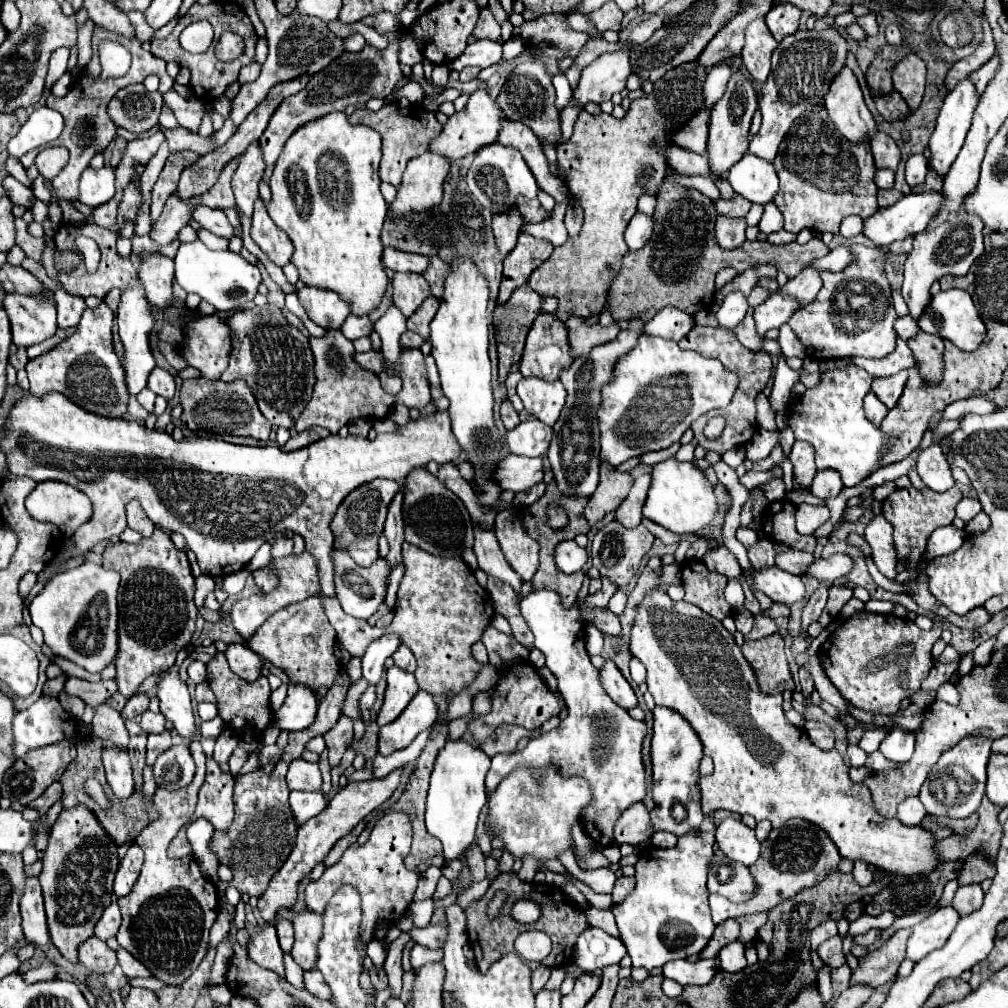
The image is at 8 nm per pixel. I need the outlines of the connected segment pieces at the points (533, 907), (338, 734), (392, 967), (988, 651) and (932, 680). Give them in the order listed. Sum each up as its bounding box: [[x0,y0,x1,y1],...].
[[511,901,540,923],[324,715,352,765],[384,933,410,997],[974,637,996,665],[922,663,956,691]]

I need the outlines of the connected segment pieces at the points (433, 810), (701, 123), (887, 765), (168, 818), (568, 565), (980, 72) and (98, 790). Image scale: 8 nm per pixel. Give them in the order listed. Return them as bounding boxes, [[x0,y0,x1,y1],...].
[[426,741,490,859],[674,111,710,155],[866,751,904,773],[116,743,218,985],[556,541,588,573],[972,51,1000,93],[86,779,108,809]]

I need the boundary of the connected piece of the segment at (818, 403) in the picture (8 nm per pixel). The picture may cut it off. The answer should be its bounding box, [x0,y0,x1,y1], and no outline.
[790,365,894,487]

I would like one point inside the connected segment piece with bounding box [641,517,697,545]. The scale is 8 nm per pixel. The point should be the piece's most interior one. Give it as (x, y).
(667, 537)

